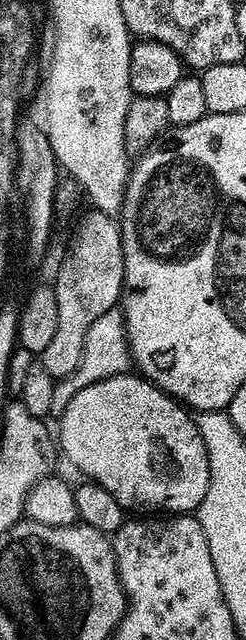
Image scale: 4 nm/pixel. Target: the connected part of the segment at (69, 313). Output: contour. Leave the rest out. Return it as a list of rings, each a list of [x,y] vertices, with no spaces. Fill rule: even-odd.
[[[95,209],[88,212],[76,223],[72,240],[64,251],[64,260],[56,271],[54,280],[58,297],[58,329],[50,345],[38,353],[38,362],[50,377],[57,381],[70,377],[82,361],[82,345],[86,345],[86,333],[90,325],[106,313],[106,309],[117,306],[124,294],[124,254],[120,224],[115,218]]]

